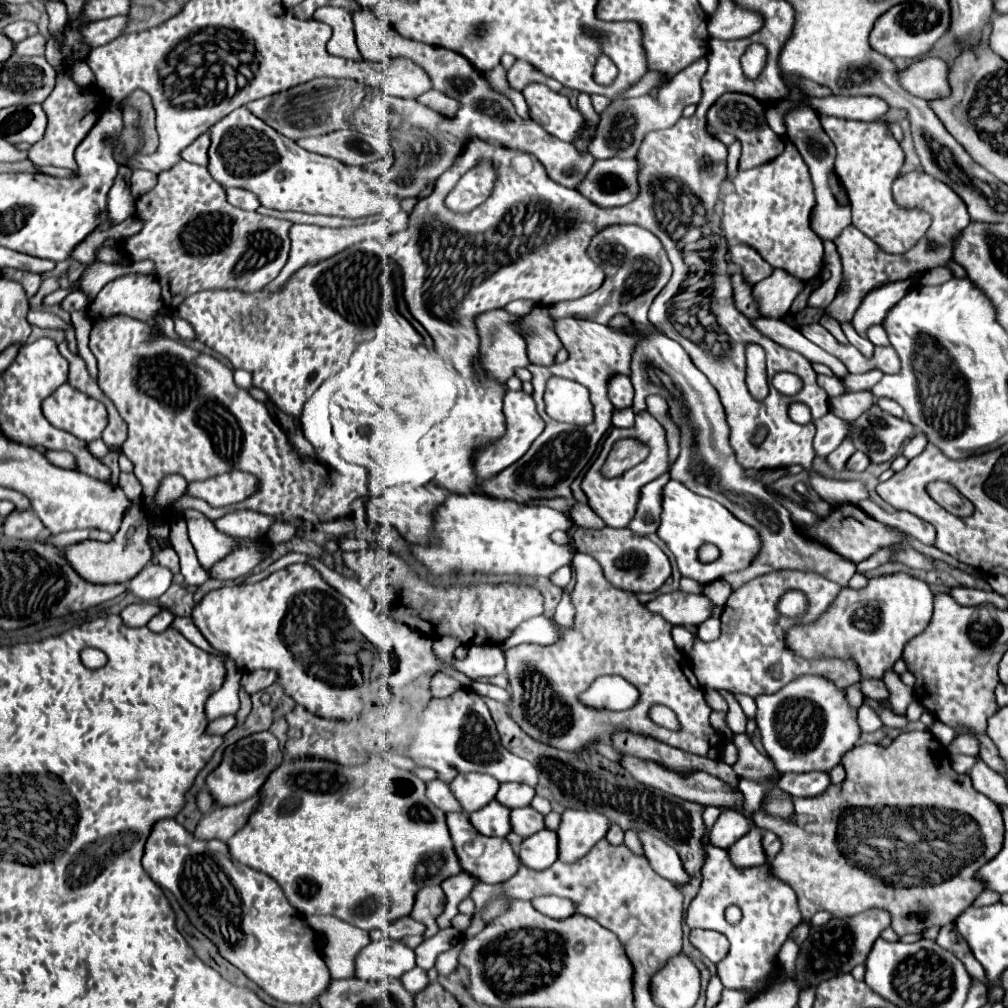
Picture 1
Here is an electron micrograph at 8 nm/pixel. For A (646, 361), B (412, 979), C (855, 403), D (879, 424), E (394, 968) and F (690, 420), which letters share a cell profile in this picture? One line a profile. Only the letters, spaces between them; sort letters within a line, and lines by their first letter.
A F
B
C
D
E

